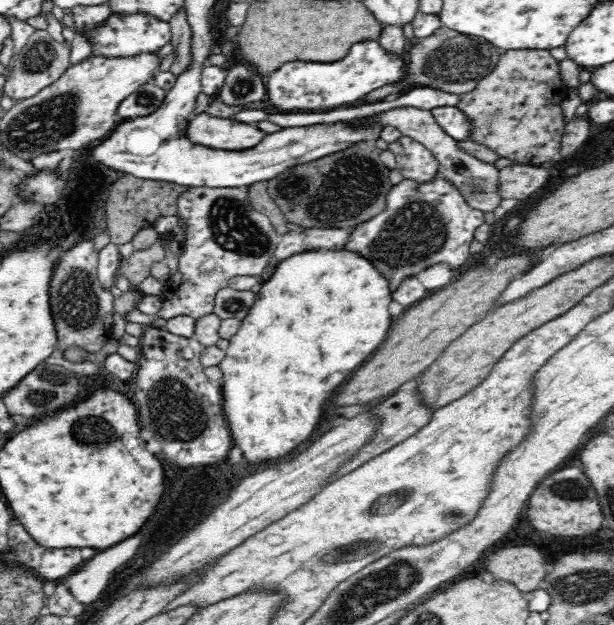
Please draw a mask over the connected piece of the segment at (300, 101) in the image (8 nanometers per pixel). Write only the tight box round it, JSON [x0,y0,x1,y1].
[267,39,406,112]

